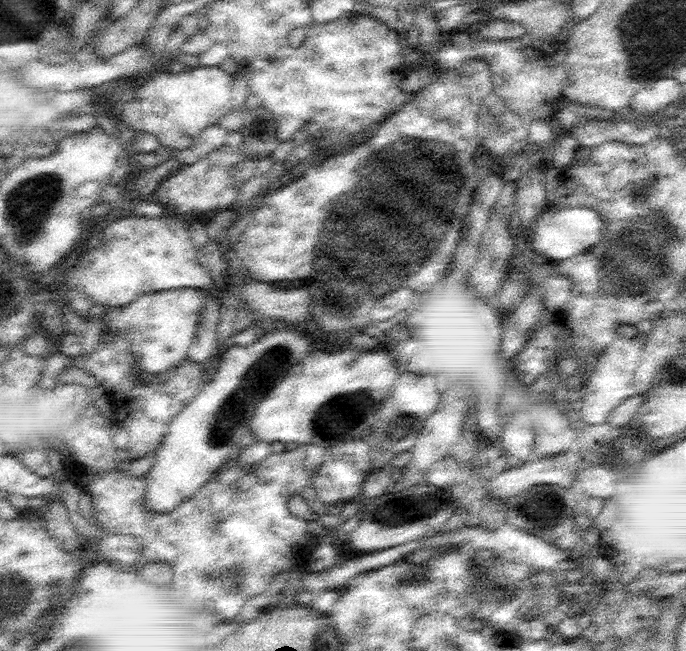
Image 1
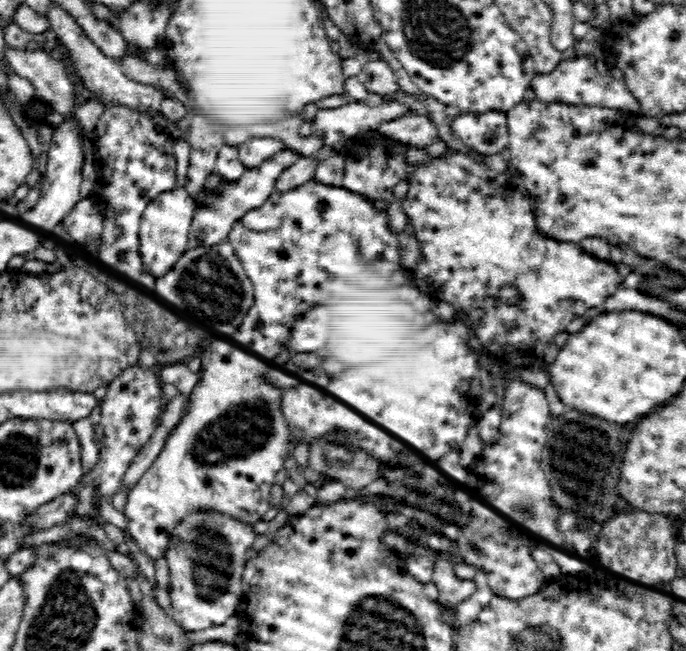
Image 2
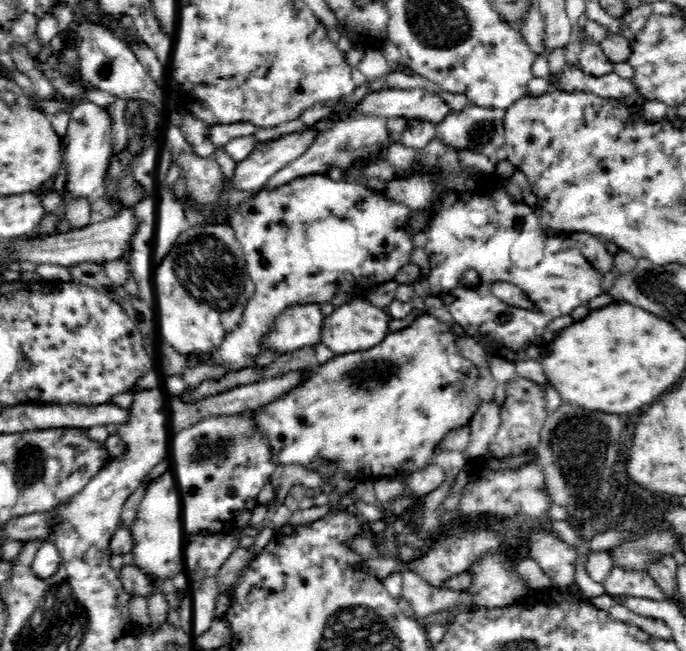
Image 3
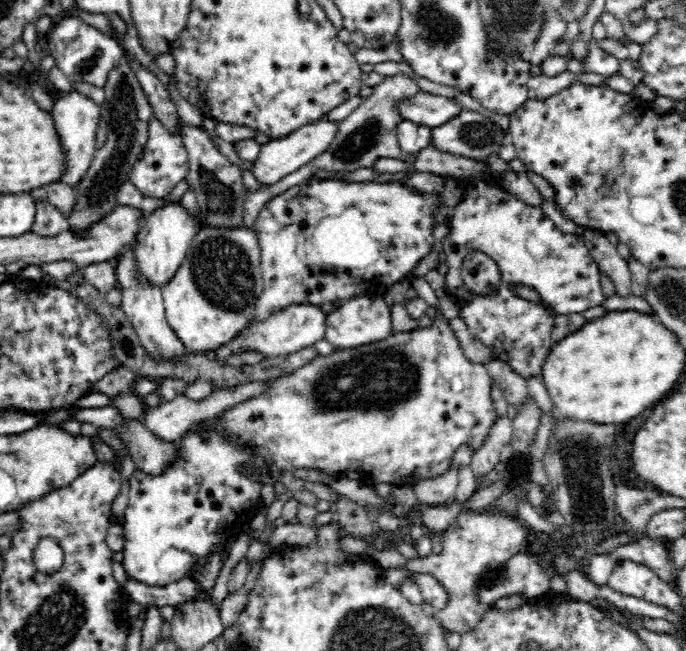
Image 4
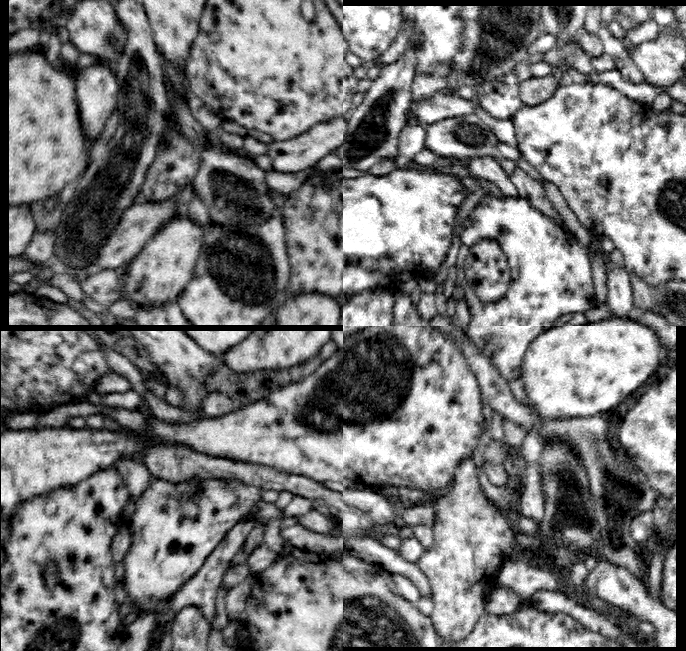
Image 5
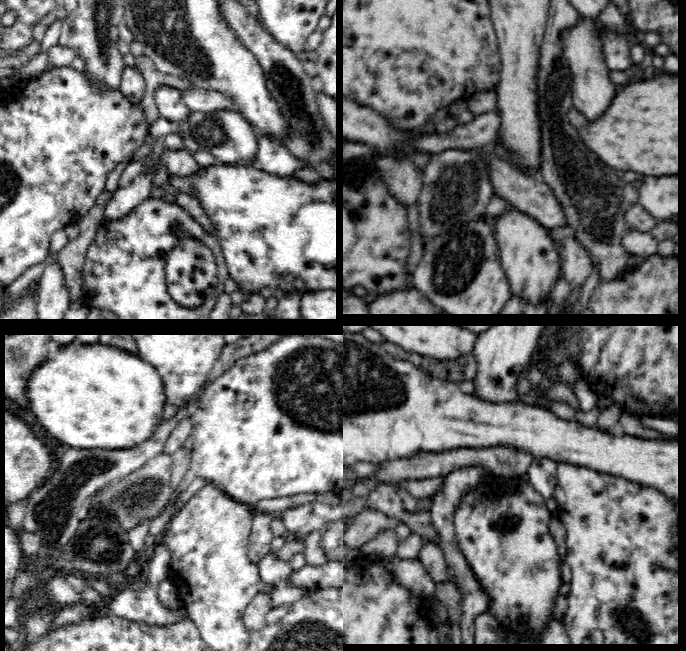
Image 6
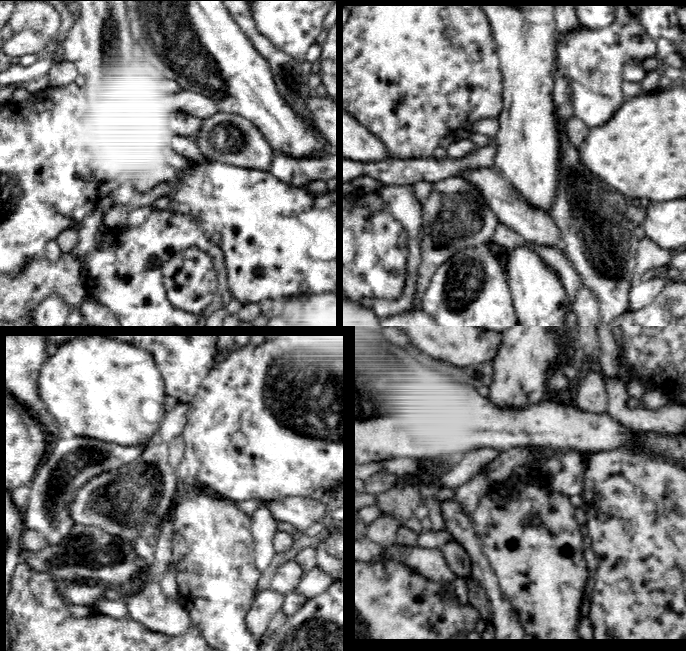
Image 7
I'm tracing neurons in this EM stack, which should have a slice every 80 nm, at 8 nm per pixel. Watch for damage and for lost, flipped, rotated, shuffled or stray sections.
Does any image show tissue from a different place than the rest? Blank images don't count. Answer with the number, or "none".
1

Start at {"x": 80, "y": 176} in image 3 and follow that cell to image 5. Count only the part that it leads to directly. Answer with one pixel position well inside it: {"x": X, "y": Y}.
{"x": 98, "y": 93}

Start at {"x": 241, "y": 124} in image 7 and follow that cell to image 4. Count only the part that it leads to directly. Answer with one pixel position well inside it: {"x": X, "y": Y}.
{"x": 471, "y": 135}

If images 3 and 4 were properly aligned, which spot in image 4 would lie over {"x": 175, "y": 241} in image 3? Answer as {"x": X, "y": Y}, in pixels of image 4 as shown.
{"x": 190, "y": 243}

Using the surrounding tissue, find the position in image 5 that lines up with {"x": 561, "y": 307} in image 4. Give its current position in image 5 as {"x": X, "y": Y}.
{"x": 560, "y": 308}

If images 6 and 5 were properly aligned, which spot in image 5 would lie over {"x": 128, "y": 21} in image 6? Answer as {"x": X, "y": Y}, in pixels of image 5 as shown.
{"x": 537, "y": 35}

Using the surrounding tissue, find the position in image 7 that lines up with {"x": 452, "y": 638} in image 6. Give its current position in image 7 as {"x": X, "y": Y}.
{"x": 474, "y": 622}

